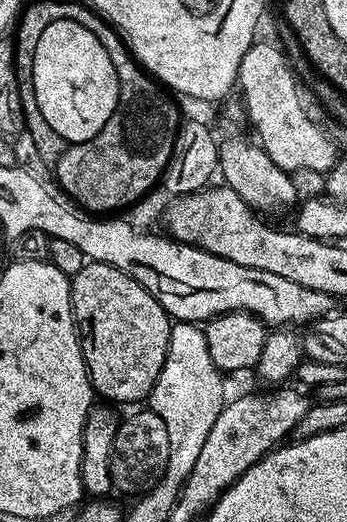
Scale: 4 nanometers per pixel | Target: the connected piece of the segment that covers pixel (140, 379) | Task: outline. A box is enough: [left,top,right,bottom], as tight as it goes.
[71,261,172,404]

